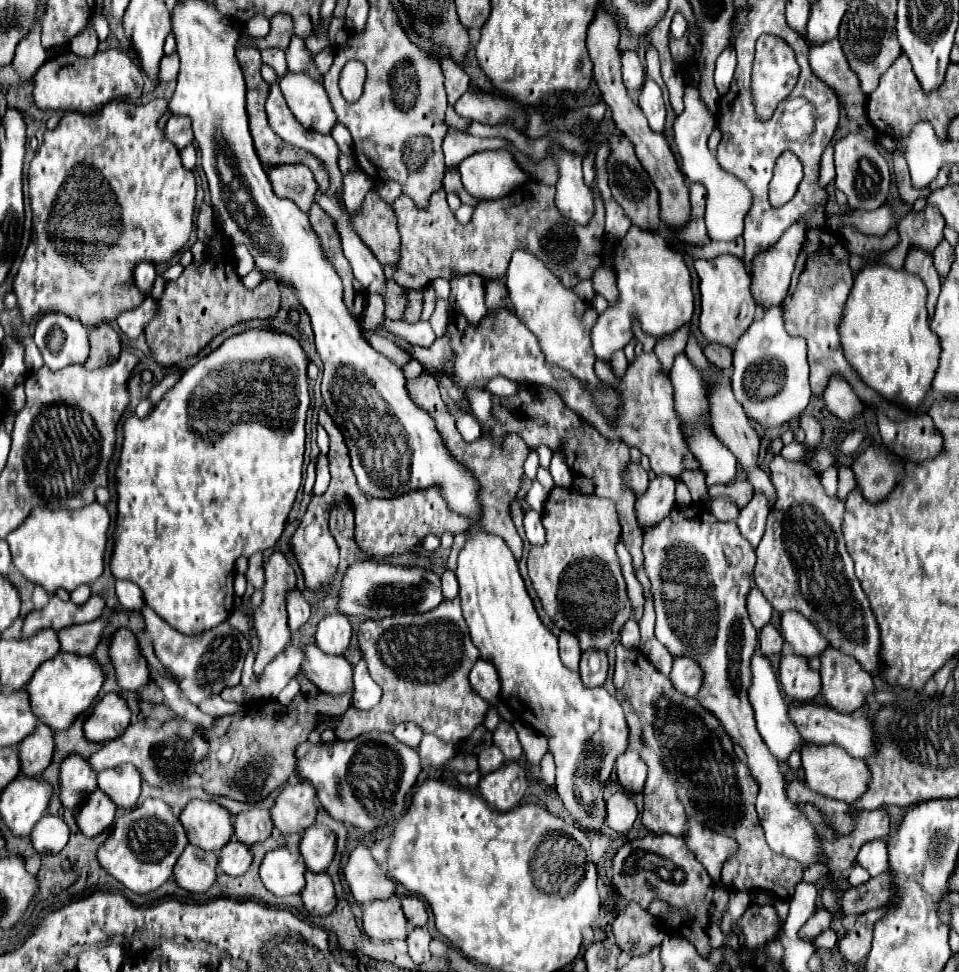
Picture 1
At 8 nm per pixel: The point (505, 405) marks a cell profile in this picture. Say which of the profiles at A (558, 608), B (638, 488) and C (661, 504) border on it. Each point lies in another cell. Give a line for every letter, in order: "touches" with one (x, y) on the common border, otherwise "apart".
A: touches (615, 509)
B: touches (624, 483)
C: touches (636, 516)

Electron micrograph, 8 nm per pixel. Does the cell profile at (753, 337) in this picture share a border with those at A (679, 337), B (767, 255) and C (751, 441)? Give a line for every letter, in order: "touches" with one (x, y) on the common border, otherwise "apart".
A: apart
B: touches (770, 307)
C: touches (739, 402)

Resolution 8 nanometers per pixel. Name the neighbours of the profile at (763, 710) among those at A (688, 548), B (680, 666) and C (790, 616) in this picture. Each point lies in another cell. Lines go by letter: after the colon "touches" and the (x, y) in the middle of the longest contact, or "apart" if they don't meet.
A: touches (754, 714)
B: apart
C: apart

